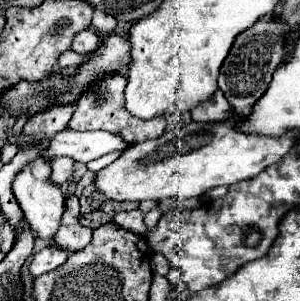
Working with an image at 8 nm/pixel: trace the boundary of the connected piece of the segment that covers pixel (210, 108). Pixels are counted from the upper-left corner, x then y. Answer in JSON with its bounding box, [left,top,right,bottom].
[191,89,231,123]

